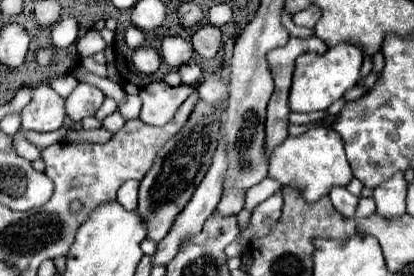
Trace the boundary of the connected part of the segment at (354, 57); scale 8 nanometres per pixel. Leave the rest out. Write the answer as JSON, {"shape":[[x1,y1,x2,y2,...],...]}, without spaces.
{"shape":[[336,45,336,49,328,49,324,55,312,55,312,53,300,55,296,59,294,79,288,97,290,111,310,113,328,109,334,101,338,101,348,89,352,89,358,83,360,67,362,67,362,53,354,45]]}

